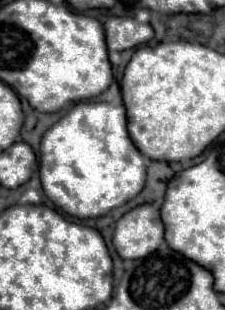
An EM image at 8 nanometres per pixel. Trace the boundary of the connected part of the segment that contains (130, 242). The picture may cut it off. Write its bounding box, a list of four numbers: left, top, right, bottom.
[112,203,164,259]

